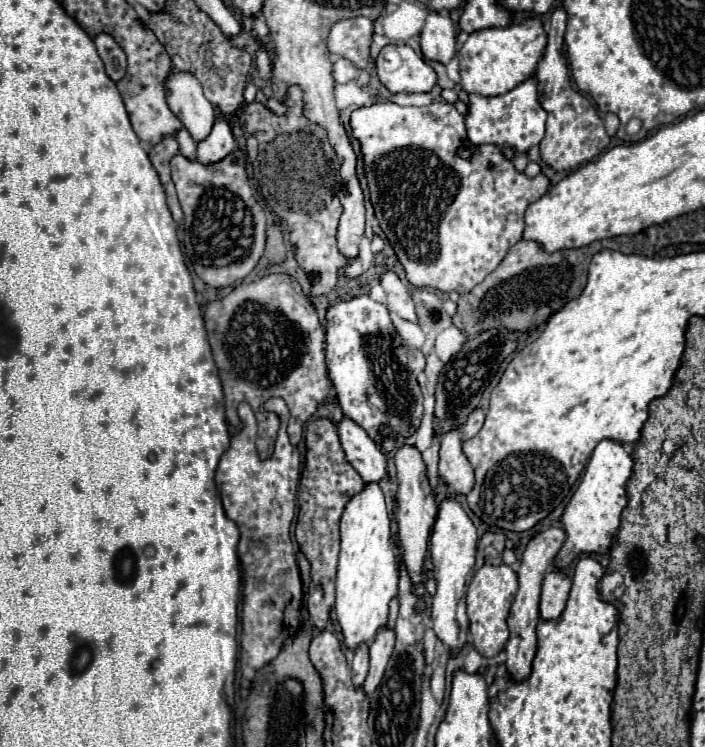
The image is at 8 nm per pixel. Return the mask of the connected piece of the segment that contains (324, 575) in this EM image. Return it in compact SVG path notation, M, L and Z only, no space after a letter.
M320 418L308 424L306 428L306 464L302 472L302 482L298 490L298 522L296 522L296 542L300 544L300 550L306 554L306 558L312 564L312 582L308 590L308 610L310 610L310 622L324 630L324 626L330 620L330 610L334 606L334 590L336 590L336 564L338 564L338 552L340 552L340 518L346 508L346 504L352 500L352 496L360 494L364 490L364 480L352 464L346 460L346 454L342 450L340 438L338 438L338 426L336 422L328 418Z

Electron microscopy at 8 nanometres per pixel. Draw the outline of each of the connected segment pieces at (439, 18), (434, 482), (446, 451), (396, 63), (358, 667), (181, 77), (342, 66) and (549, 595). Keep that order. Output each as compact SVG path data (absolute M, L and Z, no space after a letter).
M432 10L420 32L420 46L422 46L424 58L448 64L456 54L454 38L456 34L454 34L454 24L450 16Z
M434 434L432 446L422 454L422 460L426 464L428 470L428 478L430 478L430 486L436 488L438 486L438 436Z
M458 430L440 440L440 478L454 496L466 496L474 486L474 470L462 454Z
M406 44L384 46L376 58L376 72L392 94L424 94L436 86L434 68Z
M360 646L360 650L354 652L354 664L352 664L352 684L354 688L362 688L364 680L368 676L368 646Z
M170 72L166 78L166 102L184 128L198 142L208 136L214 122L212 104L206 100L200 82L188 72Z
M336 58L334 60L334 80L338 84L346 84L346 82L354 80L356 74L358 74L358 68L352 62L348 62L346 58Z
M552 570L544 576L542 596L540 596L540 618L542 620L556 620L568 600L570 580L564 572Z

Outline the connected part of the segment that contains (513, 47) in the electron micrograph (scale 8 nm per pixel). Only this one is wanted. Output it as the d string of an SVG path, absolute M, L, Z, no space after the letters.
M530 18L522 24L510 24L506 28L486 28L472 32L458 52L460 60L460 88L468 94L500 96L516 88L530 78L538 60L544 54L546 32L538 18Z

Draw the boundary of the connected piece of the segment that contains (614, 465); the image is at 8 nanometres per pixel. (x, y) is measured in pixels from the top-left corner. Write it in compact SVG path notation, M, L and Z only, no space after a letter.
M602 440L586 466L586 472L572 494L570 502L564 508L564 514L560 518L562 530L566 532L566 542L560 548L560 552L554 558L554 566L564 570L574 560L580 558L580 554L604 554L610 548L610 542L614 538L614 532L620 524L620 512L626 506L626 480L632 472L632 456L626 450L624 444Z

